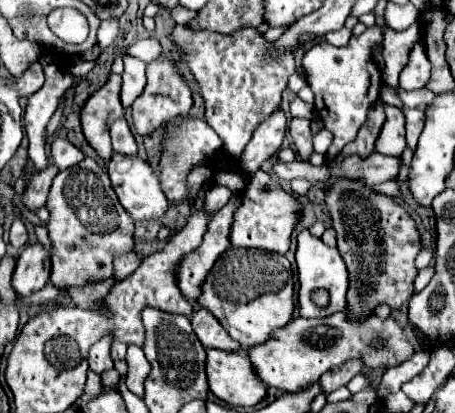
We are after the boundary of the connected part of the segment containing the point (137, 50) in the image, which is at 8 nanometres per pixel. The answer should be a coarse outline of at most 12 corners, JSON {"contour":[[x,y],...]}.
{"contour":[[155,36],[137,40],[127,54],[145,62],[161,56]]}

